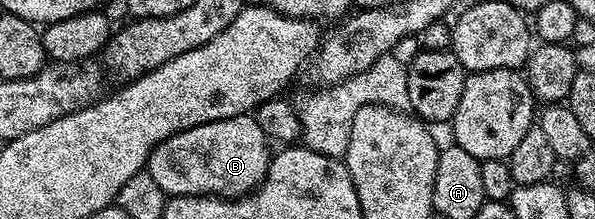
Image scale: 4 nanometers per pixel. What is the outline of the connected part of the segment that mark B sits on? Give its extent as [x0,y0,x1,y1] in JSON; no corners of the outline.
[145,113,273,199]

